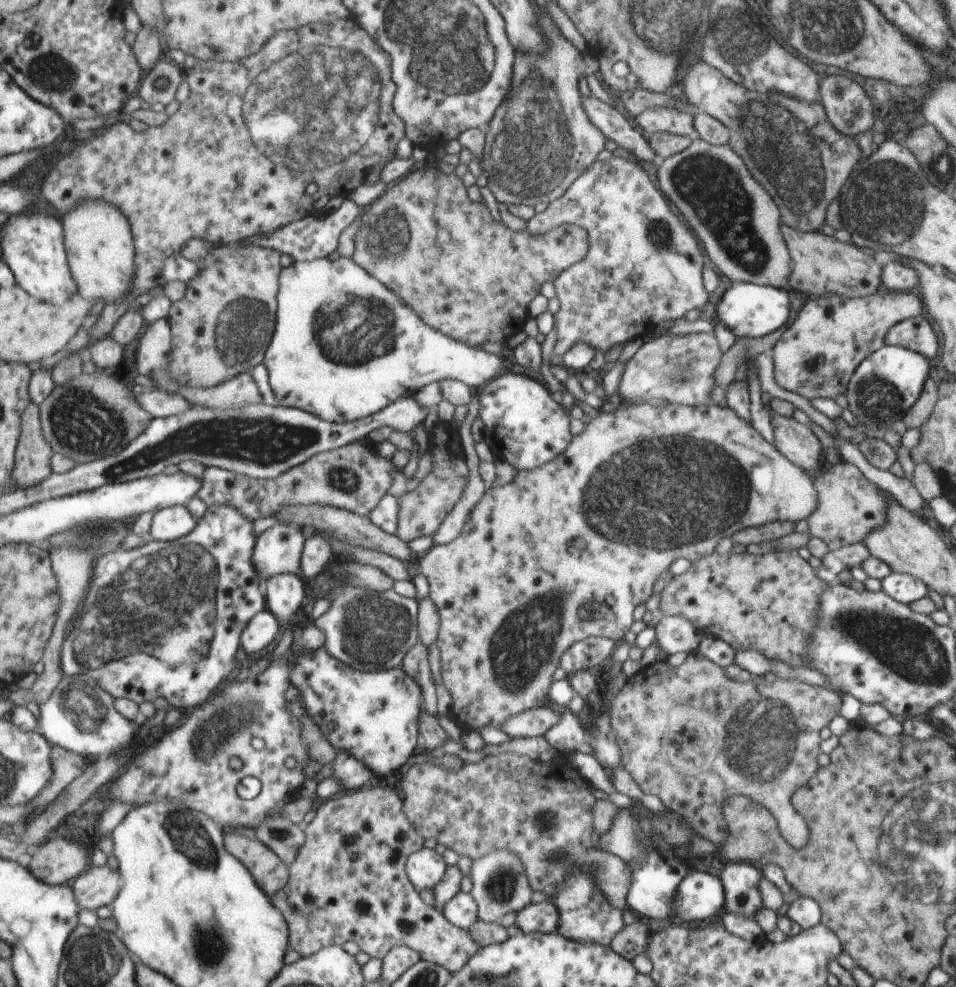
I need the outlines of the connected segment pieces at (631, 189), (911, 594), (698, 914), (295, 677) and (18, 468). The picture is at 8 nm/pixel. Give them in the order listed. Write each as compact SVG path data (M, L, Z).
M621 156L610 157L599 161L599 164L595 164L595 168L587 168L583 172L583 176L578 176L573 183L570 184L569 190L565 194L559 196L558 199L552 200L551 204L547 204L547 208L538 210L528 221L526 221L526 230L531 236L542 235L545 232L553 231L554 228L561 226L562 224L578 225L579 228L584 228L587 231L589 237L589 250L586 255L575 264L572 264L569 268L558 275L558 278L552 280L554 291L559 301L559 309L553 315L555 330L557 330L557 339L552 349L552 355L562 357L573 344L577 342L585 342L589 344L594 351L607 352L611 350L613 346L619 346L643 332L649 332L653 326L657 326L659 322L663 320L676 320L683 317L685 312L689 312L696 308L700 310L705 306L705 302L708 301L709 295L703 290L703 284L701 284L701 270L703 270L703 256L701 256L701 250L699 250L699 244L697 240L691 236L689 228L671 212L667 200L661 196L661 192L651 184L651 180L647 178L647 172L637 164L637 162L631 162L631 160L625 160Z
M891 571L880 580L881 591L901 604L911 604L916 600L927 598L927 586L909 574Z
M691 872L678 884L671 923L707 922L724 903L723 888L718 877L705 872Z
M325 646L317 648L317 650L309 650L309 652L301 652L297 654L297 660L295 660L295 666L293 672L291 672L291 684L299 690L298 701L303 704L306 710L306 715L311 721L316 724L323 734L327 742L336 749L336 751L349 752L355 760L359 760L367 770L371 770L373 776L383 777L393 770L397 770L399 766L403 766L409 758L409 754L413 752L415 748L415 740L417 740L417 720L419 720L419 684L413 677L407 676L407 673L403 672L401 666L393 667L387 670L374 671L374 672L360 672L351 668L349 665L341 662L339 658L335 658L333 654L329 654L329 650Z
M33 402L23 412L21 436L16 450L13 479L16 488L37 486L51 476L51 458L55 456L42 427L40 405Z

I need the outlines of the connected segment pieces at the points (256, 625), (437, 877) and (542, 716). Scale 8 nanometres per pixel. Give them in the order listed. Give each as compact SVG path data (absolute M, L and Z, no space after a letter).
M265 610L260 612L243 631L244 650L249 654L257 654L265 650L273 640L277 638L279 630L282 629L278 618L273 612Z
M421 847L407 860L407 878L416 891L432 889L442 878L445 862L433 849Z
M548 704L539 708L531 708L521 715L507 719L501 728L509 738L527 738L530 736L543 736L551 726L559 722L560 714L555 712Z

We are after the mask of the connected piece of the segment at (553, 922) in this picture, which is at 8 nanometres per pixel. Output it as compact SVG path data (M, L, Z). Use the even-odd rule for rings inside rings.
M550 898L535 904L527 904L516 912L515 924L523 933L550 933L557 928L557 908Z

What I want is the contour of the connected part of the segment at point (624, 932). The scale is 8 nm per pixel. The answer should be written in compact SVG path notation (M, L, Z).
M637 917L636 920L622 928L613 939L610 940L610 948L619 956L627 960L633 960L637 954L646 952L647 925L644 919Z

